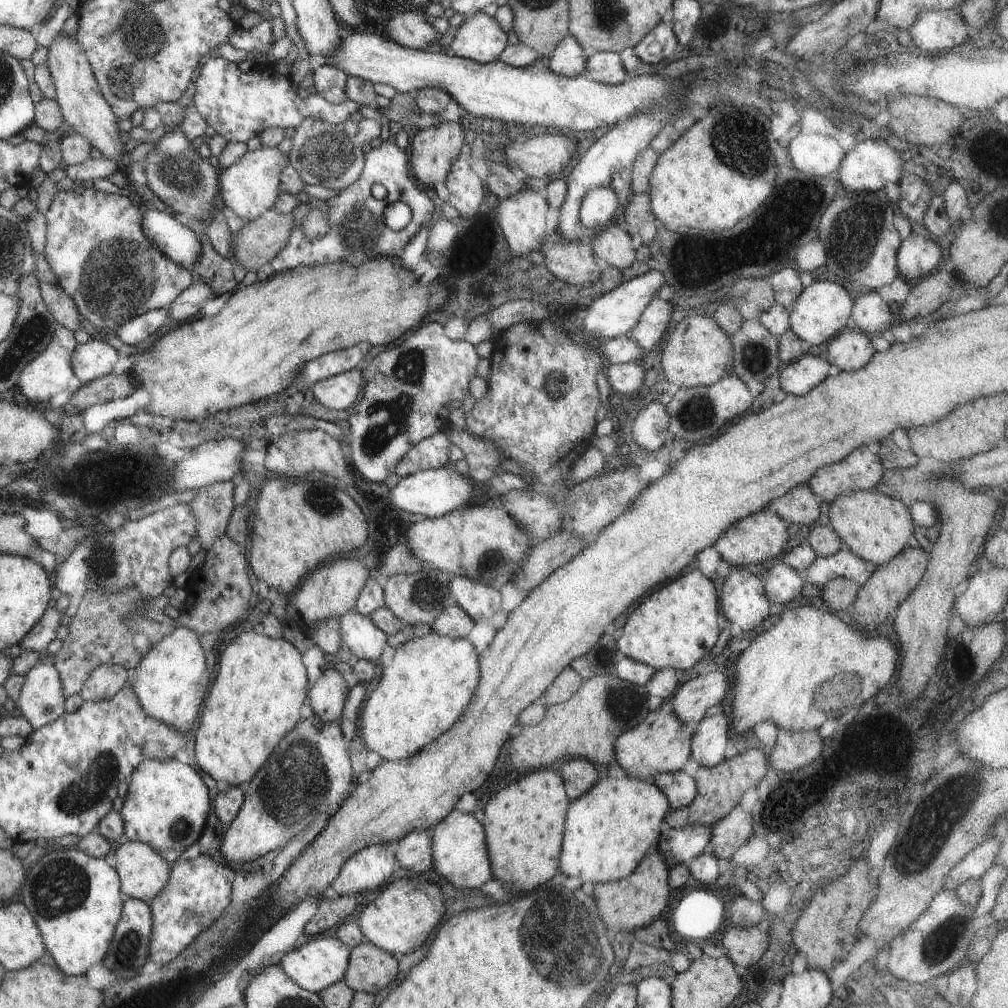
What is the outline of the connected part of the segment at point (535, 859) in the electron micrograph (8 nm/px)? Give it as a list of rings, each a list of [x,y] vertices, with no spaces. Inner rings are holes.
[[[582,758],[566,760],[558,770],[538,768],[507,784],[485,804],[483,822],[492,878],[507,882],[509,892],[531,892],[549,878],[557,880],[558,856],[564,818],[570,801],[579,798],[598,781],[592,763]]]

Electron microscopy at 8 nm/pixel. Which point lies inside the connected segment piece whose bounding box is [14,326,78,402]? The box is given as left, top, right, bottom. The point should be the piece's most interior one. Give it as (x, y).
(47, 374)

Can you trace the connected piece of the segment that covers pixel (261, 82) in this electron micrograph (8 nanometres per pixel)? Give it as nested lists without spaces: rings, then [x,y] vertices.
[[[211,57],[196,74],[191,105],[226,142],[244,143],[267,127],[296,127],[305,117],[340,123],[361,106],[349,100],[333,105],[317,93],[304,95],[290,84],[290,78],[277,73],[272,66],[255,65],[247,72],[241,72],[235,63],[222,57]]]

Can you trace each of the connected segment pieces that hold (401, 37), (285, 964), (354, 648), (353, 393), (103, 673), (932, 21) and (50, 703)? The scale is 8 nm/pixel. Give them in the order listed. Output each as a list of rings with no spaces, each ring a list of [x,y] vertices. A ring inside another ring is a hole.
[[[417,11],[397,13],[386,22],[383,29],[395,44],[410,49],[428,50],[440,35],[431,27],[429,19]]]
[[[321,934],[311,938],[297,950],[287,951],[282,958],[279,956],[274,963],[297,986],[312,993],[318,993],[321,989],[341,981],[348,967],[350,948],[345,946],[338,938]]]
[[[354,610],[339,615],[335,620],[340,628],[340,641],[343,646],[347,646],[358,659],[369,661],[379,668],[379,657],[386,643],[386,634],[381,632],[369,617]]]
[[[353,368],[311,384],[315,400],[325,408],[342,411],[356,403],[362,391],[363,373]]]
[[[104,664],[94,668],[78,692],[83,701],[111,698],[129,679],[129,672],[119,665]]]
[[[959,7],[948,11],[921,11],[907,30],[913,40],[913,48],[927,54],[951,50],[975,32],[975,28],[962,21]]]
[[[45,658],[34,664],[24,676],[15,702],[17,714],[35,730],[64,713],[63,702],[66,698],[58,672]]]

